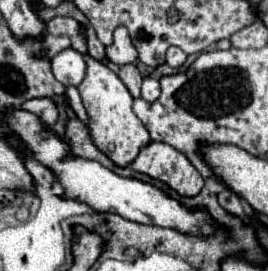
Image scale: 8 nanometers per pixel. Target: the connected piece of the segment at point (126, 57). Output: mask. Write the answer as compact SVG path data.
M124 26L116 28L116 32L114 32L114 44L106 48L106 56L108 56L110 62L114 62L118 66L130 64L130 62L134 62L138 58L136 48L132 46L128 30Z

